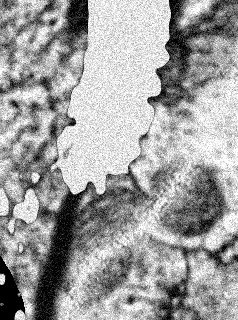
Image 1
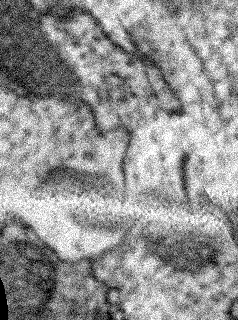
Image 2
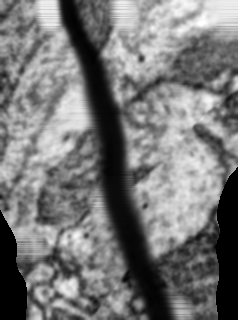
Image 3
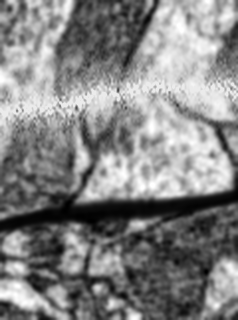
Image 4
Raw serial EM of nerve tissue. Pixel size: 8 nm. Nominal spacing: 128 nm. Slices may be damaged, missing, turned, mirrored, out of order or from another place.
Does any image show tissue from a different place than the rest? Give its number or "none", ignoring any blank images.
none

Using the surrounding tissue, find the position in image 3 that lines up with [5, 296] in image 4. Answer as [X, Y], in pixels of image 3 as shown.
[55, 285]

